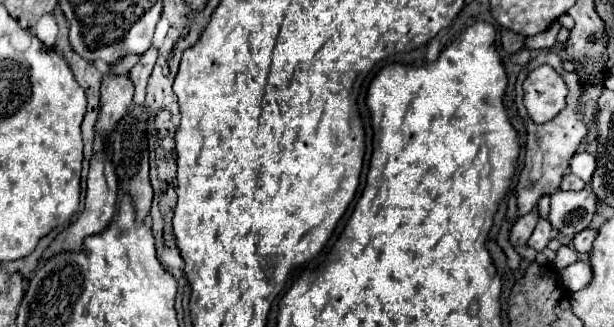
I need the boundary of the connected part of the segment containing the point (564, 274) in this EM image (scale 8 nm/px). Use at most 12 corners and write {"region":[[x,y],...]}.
{"region":[[578,262],[560,270],[560,284],[570,292],[590,284],[588,262]]}

